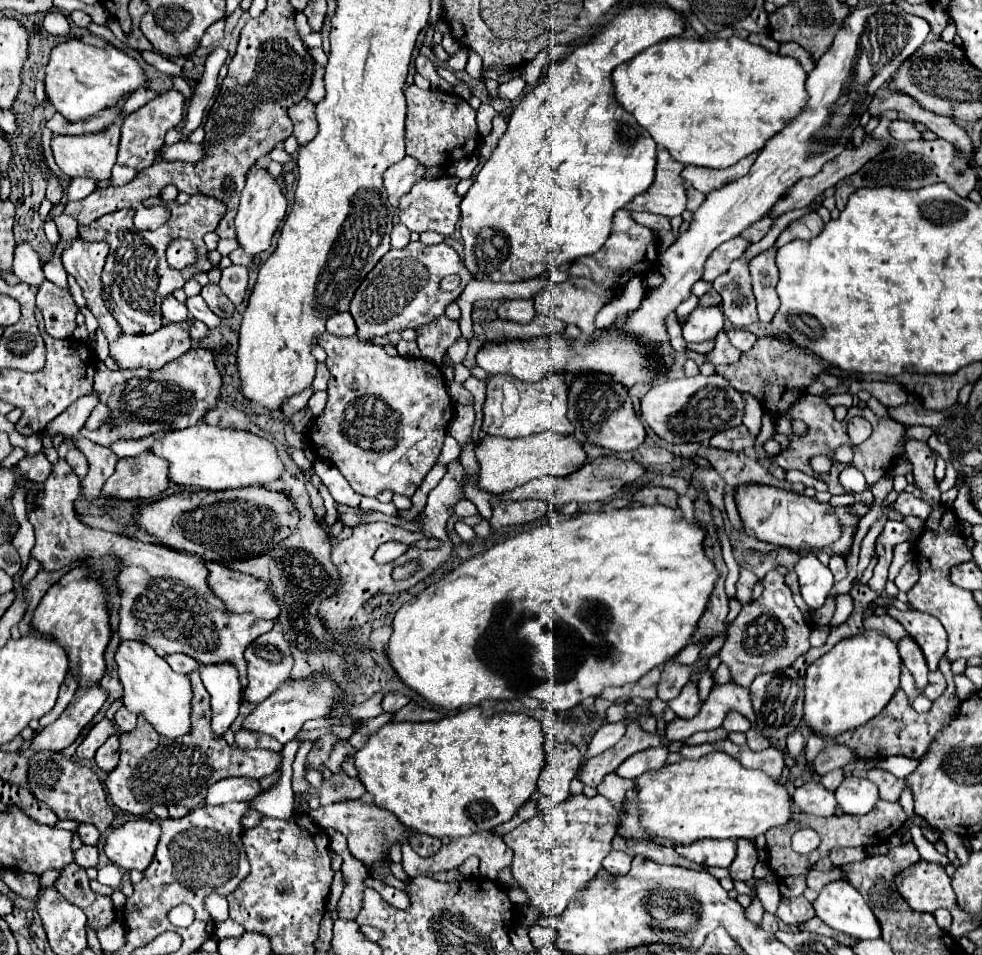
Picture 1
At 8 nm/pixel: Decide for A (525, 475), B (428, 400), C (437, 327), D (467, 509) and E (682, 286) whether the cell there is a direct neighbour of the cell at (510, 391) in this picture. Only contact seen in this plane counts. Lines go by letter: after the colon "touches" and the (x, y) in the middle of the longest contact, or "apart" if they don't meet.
A: touches (526, 435)
B: apart
C: apart
D: apart
E: touches (524, 379)

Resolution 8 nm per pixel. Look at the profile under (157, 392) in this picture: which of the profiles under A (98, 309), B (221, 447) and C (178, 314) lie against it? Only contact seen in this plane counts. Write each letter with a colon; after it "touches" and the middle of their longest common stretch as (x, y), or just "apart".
A: apart
B: touches (184, 427)
C: apart

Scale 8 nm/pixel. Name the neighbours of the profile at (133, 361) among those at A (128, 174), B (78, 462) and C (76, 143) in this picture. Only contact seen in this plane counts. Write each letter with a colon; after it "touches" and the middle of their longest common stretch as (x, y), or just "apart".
A: apart
B: apart
C: apart

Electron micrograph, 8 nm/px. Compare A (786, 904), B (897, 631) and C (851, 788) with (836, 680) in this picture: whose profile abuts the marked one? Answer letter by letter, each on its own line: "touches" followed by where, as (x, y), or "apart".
A: apart
B: touches (883, 633)
C: apart

